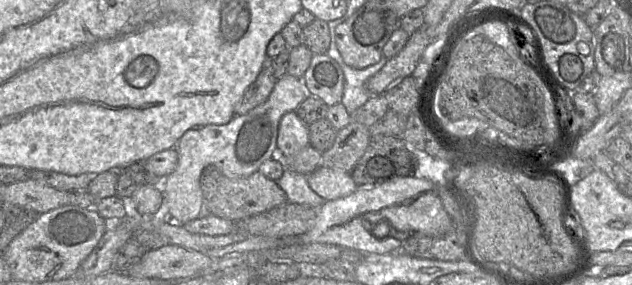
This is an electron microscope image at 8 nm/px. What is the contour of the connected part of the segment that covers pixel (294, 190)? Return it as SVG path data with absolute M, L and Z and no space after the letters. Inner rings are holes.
M286 166L282 177L276 183L286 193L291 203L315 209L320 209L325 203L325 200L310 188L306 175L287 169Z

